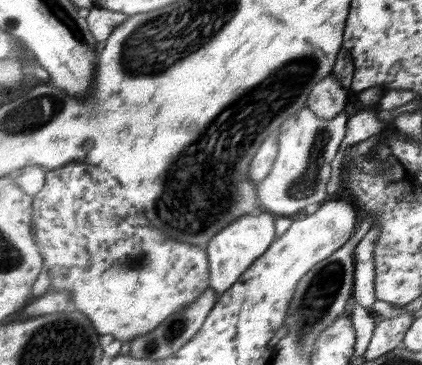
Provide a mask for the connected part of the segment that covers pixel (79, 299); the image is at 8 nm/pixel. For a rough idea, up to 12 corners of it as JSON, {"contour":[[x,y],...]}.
{"contour":[[97,166],[32,196],[51,290],[131,341],[209,287]]}

